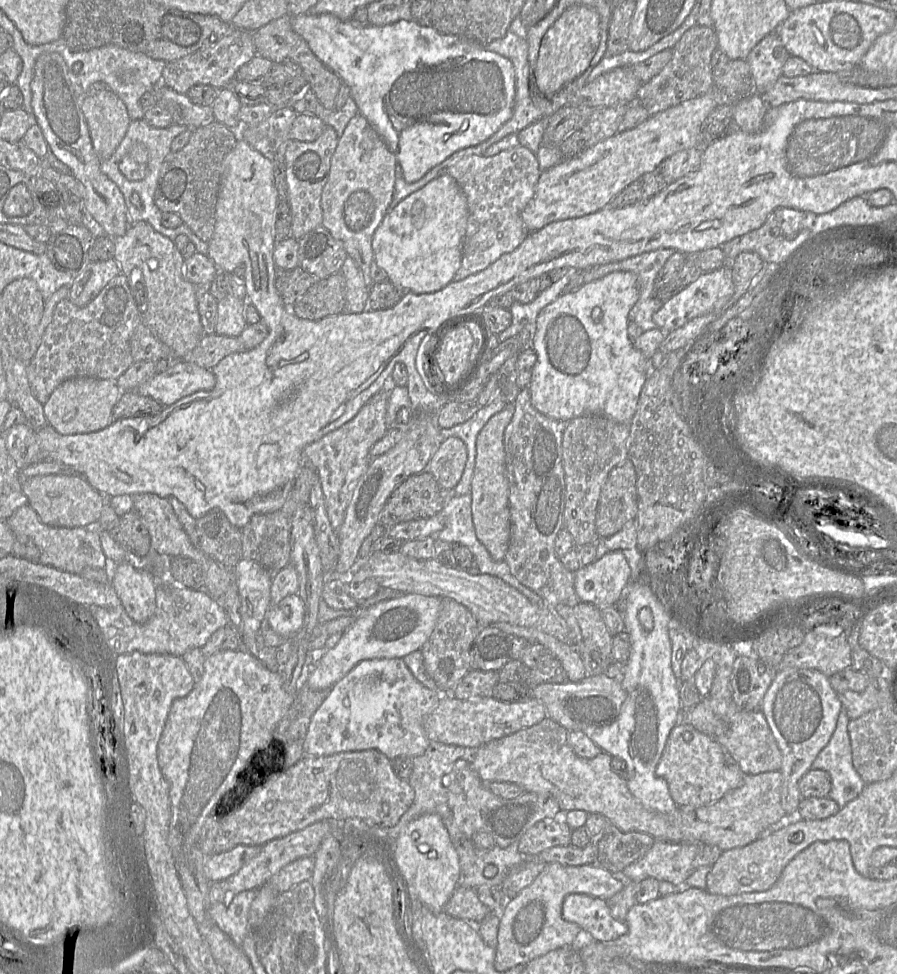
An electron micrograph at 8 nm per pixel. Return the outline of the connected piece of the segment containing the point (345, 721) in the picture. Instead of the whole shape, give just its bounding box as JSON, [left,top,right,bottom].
[303,658,442,760]

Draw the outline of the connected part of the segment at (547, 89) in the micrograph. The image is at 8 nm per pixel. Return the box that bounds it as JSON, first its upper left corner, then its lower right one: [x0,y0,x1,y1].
[534,5,599,96]

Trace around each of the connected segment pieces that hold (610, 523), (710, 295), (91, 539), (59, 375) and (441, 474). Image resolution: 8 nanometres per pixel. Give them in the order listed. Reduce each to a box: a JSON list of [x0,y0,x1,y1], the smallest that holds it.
[[596,458,638,538],[653,266,734,332],[7,505,110,574],[27,273,140,405],[427,437,466,491]]

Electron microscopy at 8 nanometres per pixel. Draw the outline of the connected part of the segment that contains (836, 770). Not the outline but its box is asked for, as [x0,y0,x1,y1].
[811,707,866,809]

